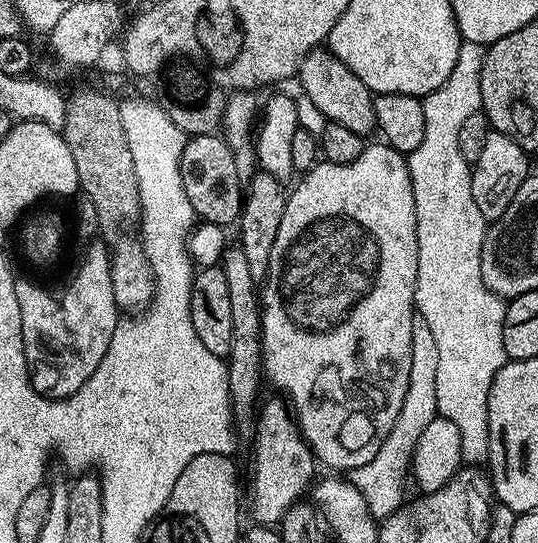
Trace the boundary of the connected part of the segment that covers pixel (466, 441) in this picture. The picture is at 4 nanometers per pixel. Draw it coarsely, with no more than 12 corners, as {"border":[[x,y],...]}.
{"border":[[463,41],[406,154],[415,307],[437,342],[437,407],[489,455],[507,306],[481,279],[488,222],[457,138],[480,112]]}

